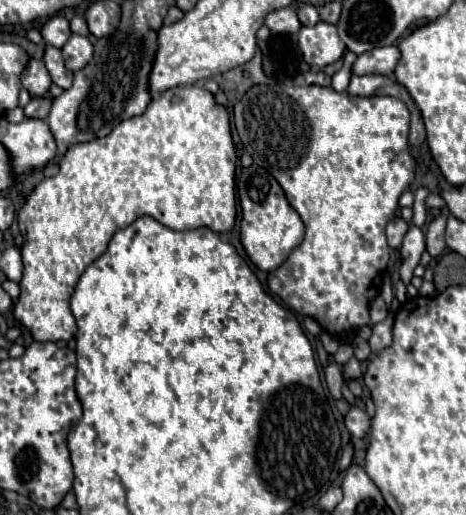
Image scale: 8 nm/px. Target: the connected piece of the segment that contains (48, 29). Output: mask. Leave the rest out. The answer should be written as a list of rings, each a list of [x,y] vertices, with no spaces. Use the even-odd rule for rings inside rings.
[[[53,16],[53,18],[41,28],[41,36],[43,36],[45,44],[55,46],[55,48],[63,48],[65,40],[71,36],[67,18],[63,18],[63,16]]]

